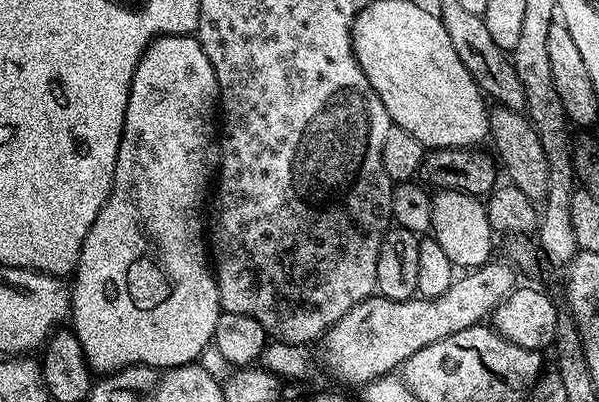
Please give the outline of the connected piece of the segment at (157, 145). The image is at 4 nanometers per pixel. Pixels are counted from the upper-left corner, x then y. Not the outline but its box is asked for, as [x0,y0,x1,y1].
[70,34,221,375]

